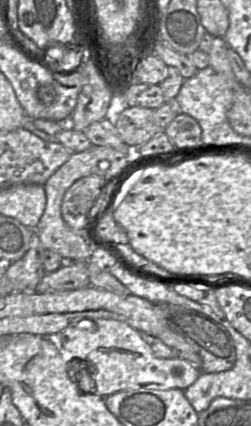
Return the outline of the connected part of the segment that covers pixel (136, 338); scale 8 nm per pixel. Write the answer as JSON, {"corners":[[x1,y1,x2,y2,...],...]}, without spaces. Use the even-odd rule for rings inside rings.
{"corners":[[82,319,76,326,68,326,60,332,60,344,74,358,88,366,76,373,75,384,84,394,107,397,124,390,185,390,201,374,201,371,187,360,178,357,155,357,140,332,118,320]]}

